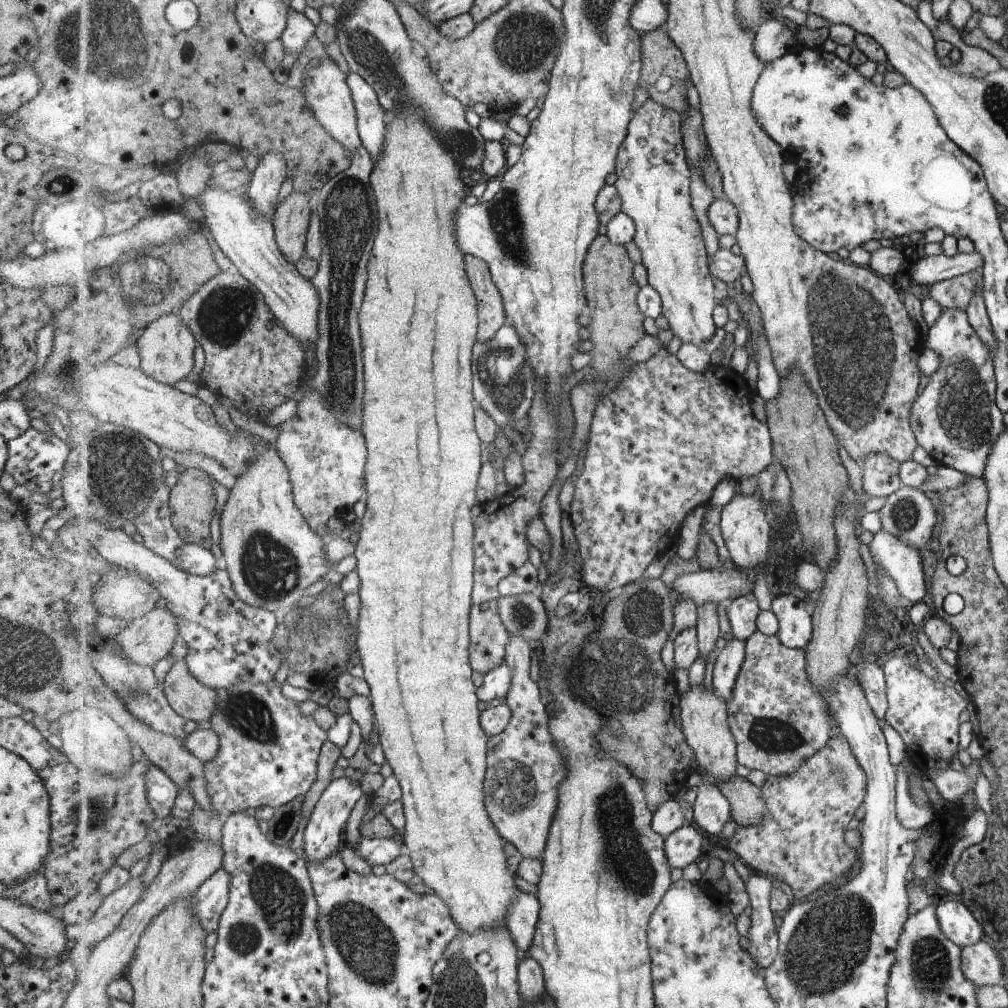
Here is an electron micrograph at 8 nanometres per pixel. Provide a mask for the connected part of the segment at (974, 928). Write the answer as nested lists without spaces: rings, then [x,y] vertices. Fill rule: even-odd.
[[[942,896],[939,898],[935,905],[935,914],[941,932],[959,948],[975,944],[978,940],[983,941],[983,928],[979,924],[979,916],[975,916],[975,912],[971,912],[971,908],[967,908],[967,904],[963,904],[963,900],[959,897]]]

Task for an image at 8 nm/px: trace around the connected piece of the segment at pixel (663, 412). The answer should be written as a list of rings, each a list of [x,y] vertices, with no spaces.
[[[667,349],[657,351],[650,359],[637,363],[622,383],[600,402],[596,408],[595,418],[592,420],[592,429],[588,450],[586,452],[581,474],[576,479],[575,498],[570,511],[574,526],[575,537],[583,560],[583,580],[593,590],[607,592],[619,586],[625,589],[629,583],[639,581],[645,574],[647,566],[663,555],[671,546],[676,545],[679,530],[683,526],[685,516],[697,508],[710,503],[713,491],[723,479],[733,477],[737,481],[742,478],[751,478],[763,472],[774,461],[774,444],[768,423],[759,422],[751,410],[752,389],[744,375],[740,375],[730,366],[714,365],[703,372],[695,372],[687,368],[678,357],[678,353]]]

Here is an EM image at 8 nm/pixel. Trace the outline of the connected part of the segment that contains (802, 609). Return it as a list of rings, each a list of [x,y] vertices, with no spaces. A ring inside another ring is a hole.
[[[793,594],[773,597],[772,612],[779,622],[777,635],[784,645],[805,649],[814,635],[812,609]]]

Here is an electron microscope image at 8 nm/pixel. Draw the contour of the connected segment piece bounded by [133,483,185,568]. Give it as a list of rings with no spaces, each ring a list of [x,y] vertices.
[[[161,484],[161,488],[151,495],[150,503],[133,522],[145,546],[180,568],[178,550],[185,542],[172,521],[171,492],[171,487]]]

